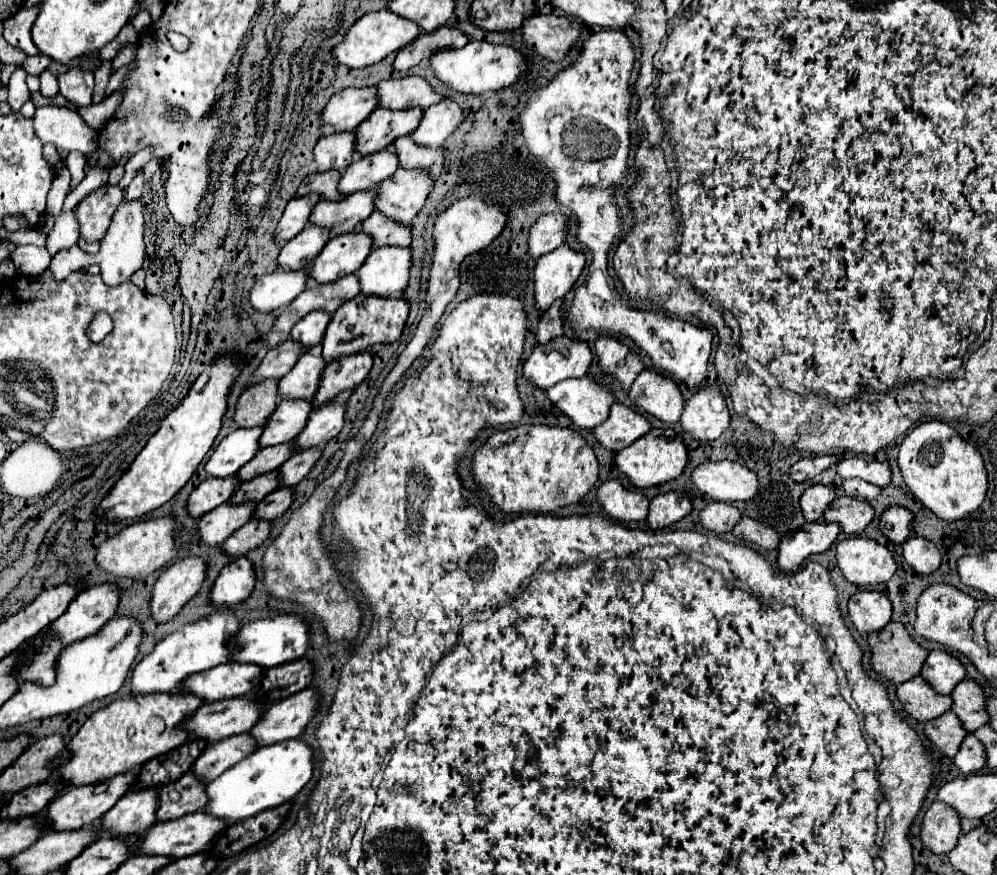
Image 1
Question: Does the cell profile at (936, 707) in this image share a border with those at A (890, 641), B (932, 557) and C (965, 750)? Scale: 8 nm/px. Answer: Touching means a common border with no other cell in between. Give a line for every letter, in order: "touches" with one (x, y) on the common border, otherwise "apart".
A: touches (908, 679)
B: apart
C: apart

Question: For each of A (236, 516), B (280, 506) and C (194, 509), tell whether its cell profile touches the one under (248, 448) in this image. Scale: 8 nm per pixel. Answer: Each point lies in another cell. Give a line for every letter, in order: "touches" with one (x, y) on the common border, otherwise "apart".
A: apart
B: apart
C: touches (222, 477)

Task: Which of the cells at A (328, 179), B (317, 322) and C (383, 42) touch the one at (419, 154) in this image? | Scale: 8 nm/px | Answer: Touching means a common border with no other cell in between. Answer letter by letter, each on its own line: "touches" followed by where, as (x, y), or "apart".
A: apart
B: apart
C: apart

